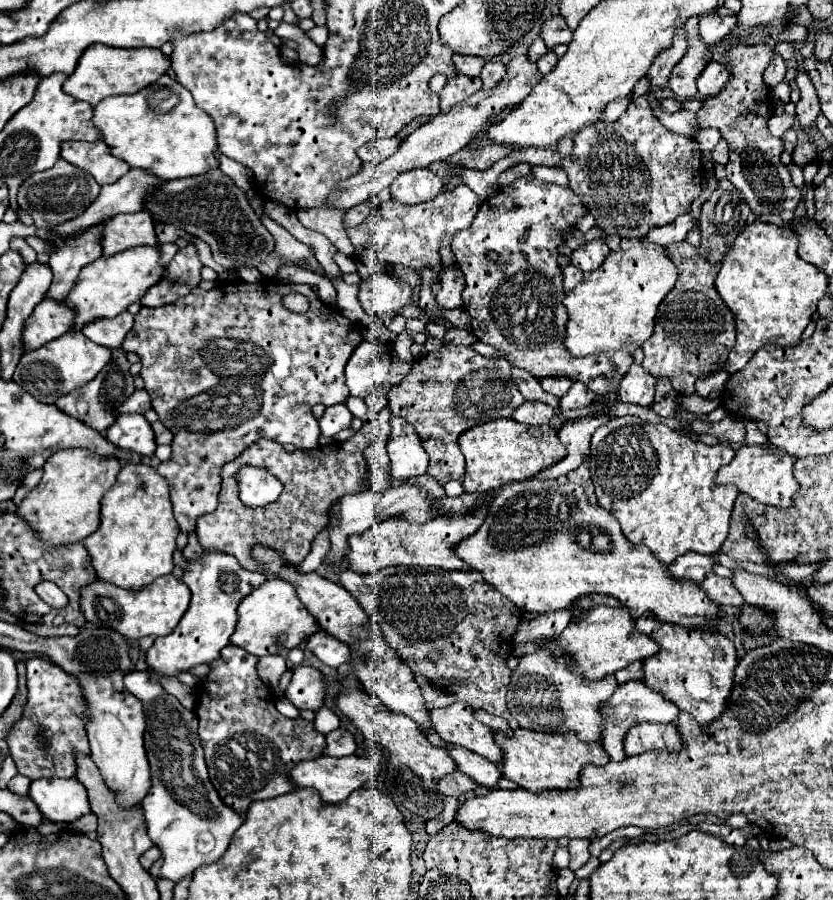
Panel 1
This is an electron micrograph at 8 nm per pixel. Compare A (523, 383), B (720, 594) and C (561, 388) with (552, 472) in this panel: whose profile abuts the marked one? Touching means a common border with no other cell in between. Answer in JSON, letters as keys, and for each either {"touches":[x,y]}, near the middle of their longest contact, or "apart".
{"A":"apart","B":"apart","C":"apart"}

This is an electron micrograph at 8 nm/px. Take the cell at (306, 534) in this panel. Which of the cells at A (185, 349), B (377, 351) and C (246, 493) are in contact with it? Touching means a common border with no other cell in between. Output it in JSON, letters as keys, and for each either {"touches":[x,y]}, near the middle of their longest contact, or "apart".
{"A":{"touches":[221,475]},"B":{"touches":[356,396]},"C":{"touches":[270,473]}}

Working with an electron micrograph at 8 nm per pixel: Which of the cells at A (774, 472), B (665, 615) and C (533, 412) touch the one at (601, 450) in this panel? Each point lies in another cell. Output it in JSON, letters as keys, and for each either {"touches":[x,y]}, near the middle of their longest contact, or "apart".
{"A":{"touches":[726,484]},"B":{"touches":[626,537]},"C":"apart"}

